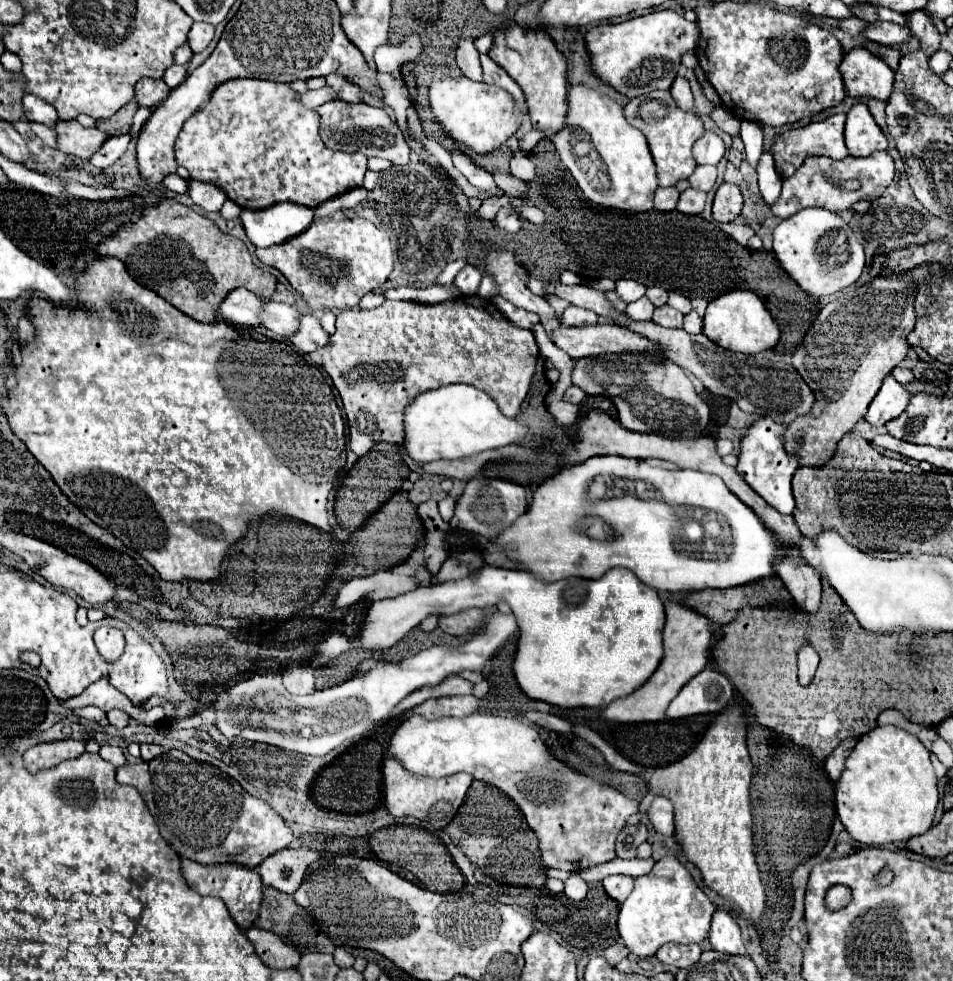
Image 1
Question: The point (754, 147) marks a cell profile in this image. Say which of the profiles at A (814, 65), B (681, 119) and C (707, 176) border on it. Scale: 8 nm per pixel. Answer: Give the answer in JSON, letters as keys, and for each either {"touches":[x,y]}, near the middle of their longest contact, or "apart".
{"A":{"touches":[752,121]},"B":"apart","C":"apart"}

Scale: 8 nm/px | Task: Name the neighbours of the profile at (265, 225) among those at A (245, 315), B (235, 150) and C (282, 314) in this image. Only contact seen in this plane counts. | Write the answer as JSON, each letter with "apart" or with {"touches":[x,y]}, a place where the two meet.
{"A":"apart","B":{"touches":[280,202]},"C":"apart"}

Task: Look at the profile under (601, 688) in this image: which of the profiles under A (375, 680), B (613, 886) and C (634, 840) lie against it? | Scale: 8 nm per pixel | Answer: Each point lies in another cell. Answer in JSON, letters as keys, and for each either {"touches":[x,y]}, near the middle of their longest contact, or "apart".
{"A":{"touches":[517,625]},"B":"apart","C":"apart"}

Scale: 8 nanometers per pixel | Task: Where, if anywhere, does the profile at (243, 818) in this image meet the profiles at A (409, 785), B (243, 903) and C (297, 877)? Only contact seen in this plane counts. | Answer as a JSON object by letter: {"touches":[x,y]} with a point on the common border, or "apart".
{"A":"apart","B":{"touches":[218,862]},"C":{"touches":[269,855]}}

